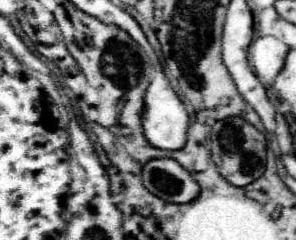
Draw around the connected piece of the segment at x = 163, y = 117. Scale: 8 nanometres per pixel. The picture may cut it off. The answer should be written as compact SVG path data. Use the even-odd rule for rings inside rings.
M163 73L153 77L145 97L147 105L143 111L143 133L149 145L165 151L183 149L189 115Z

